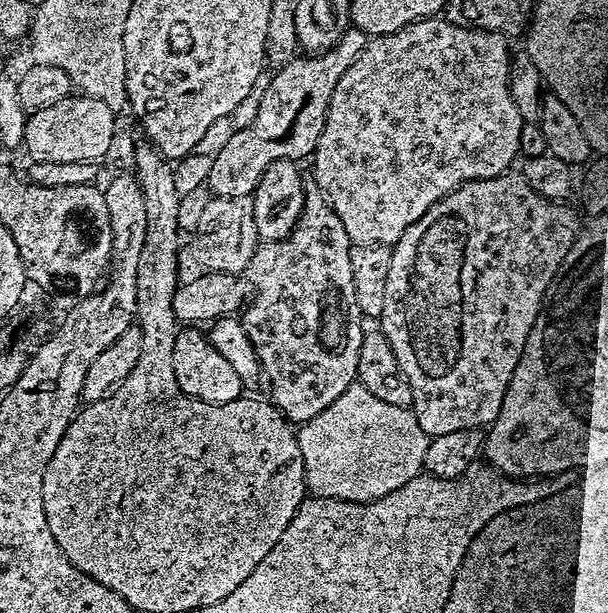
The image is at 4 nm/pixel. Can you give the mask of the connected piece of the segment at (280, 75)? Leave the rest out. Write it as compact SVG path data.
M349 28L340 34L338 43L334 43L334 47L325 53L297 55L284 67L275 70L271 74L272 78L267 78L254 123L232 131L224 149L215 150L207 184L207 188L212 189L211 196L251 198L270 163L300 163L303 157L311 158L326 123L330 95L334 95L338 79L346 75L346 67L358 59L365 44L365 33L360 29Z

